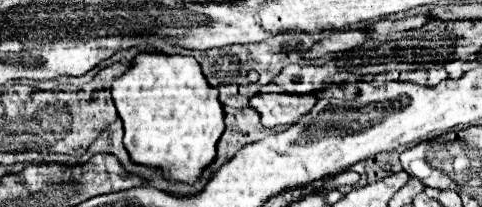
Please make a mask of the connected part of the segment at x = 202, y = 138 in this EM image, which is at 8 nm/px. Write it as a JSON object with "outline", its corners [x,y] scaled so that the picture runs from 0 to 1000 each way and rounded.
{"outline":[[[284,261],[276,319],[234,396],[234,483],[259,618],[259,725],[272,783],[334,821],[342,870],[405,889],[421,821],[442,792],[450,754],[450,686],[467,638],[463,512],[450,473],[450,425],[438,425],[400,271],[342,271],[342,261]]]}

